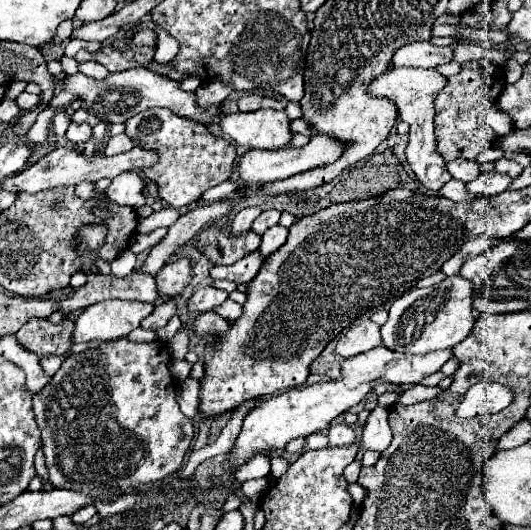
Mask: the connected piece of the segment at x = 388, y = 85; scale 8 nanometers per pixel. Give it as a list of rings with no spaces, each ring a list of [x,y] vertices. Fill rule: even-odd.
[[[398,67],[382,73],[382,77],[376,77],[374,85],[370,85],[370,93],[376,97],[390,97],[396,107],[402,121],[410,125],[410,141],[406,147],[406,159],[416,173],[418,181],[430,189],[440,191],[444,183],[448,183],[452,177],[446,169],[446,163],[442,155],[436,151],[436,135],[434,135],[434,99],[436,95],[446,87],[448,79],[440,75],[436,69],[414,69],[414,67]]]

